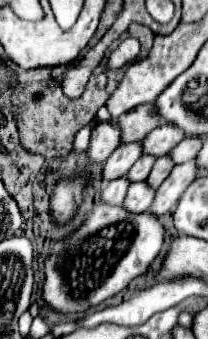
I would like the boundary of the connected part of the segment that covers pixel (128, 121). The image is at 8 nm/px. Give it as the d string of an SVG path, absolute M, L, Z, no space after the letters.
M142 104L120 118L116 118L116 124L122 128L122 142L136 142L144 140L150 130L158 126L158 116L154 116L154 104Z

